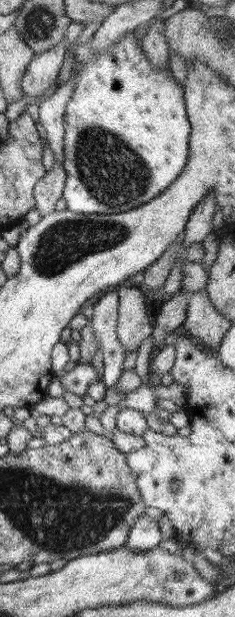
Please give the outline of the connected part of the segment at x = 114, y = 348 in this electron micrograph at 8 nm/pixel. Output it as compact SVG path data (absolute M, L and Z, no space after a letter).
M110 289L102 295L93 307L92 333L98 341L97 349L102 353L104 373L102 381L106 387L115 385L123 372L123 361L126 351L116 334L118 323L119 295Z

